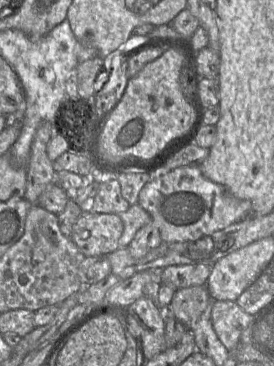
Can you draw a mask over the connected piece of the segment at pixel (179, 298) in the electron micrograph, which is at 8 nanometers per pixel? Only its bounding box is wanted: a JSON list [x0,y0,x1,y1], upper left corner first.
[162,285,210,331]

